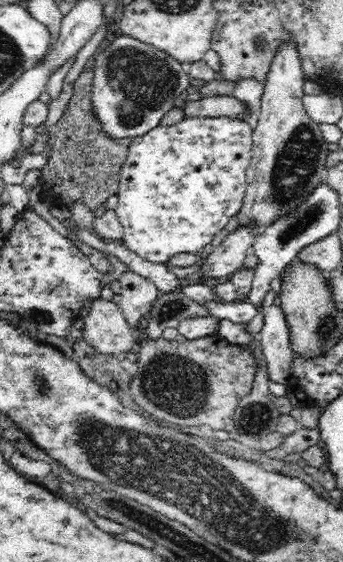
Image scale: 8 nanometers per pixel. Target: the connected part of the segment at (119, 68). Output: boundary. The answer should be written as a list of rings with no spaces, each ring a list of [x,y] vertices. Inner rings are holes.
[[[118,34],[94,58],[91,114],[110,139],[143,136],[159,125],[160,119],[175,107],[178,96],[191,89],[191,77],[183,71],[180,62],[157,47],[127,35]]]

